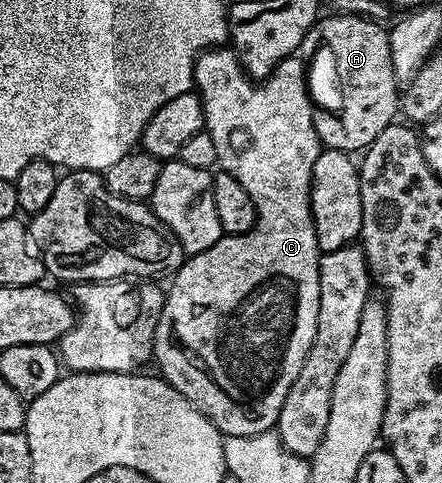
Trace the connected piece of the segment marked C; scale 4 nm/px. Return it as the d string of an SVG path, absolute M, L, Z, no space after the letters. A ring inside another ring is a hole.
M212 47L210 49L204 49L199 54L199 58L195 60L195 83L193 86L194 92L199 94L201 103L203 104L203 120L205 122L205 131L209 135L209 139L213 139L217 150L217 165L220 170L229 175L233 175L233 179L237 179L237 183L241 183L241 187L245 187L245 191L249 191L249 199L253 199L253 207L255 208L255 226L251 228L247 233L241 235L224 235L219 238L217 243L213 243L213 247L209 247L205 251L196 253L188 256L184 260L181 268L170 278L169 284L166 286L165 296L163 299L163 310L159 316L159 322L157 323L157 331L155 332L155 343L153 346L153 361L154 364L159 364L158 372L161 374L164 381L167 381L176 391L183 396L186 401L190 401L195 408L200 409L208 419L217 426L219 432L224 437L232 437L233 435L257 435L258 433L264 433L267 429L275 429L279 420L279 412L281 407L285 403L285 395L289 395L289 387L293 387L293 379L297 379L297 375L301 371L301 367L305 363L305 359L309 355L309 347L313 347L313 335L317 335L317 311L319 310L319 296L321 295L321 283L319 282L319 244L317 243L317 231L315 230L315 224L313 223L313 215L311 214L311 176L313 175L313 163L317 163L321 152L321 142L317 131L315 130L315 124L313 123L313 102L309 92L309 84L307 85L307 77L309 78L308 70L299 62L298 56L292 55L286 57L279 66L270 73L269 76L259 80L248 77L247 73L241 67L241 63L237 59L235 50L230 47Z

